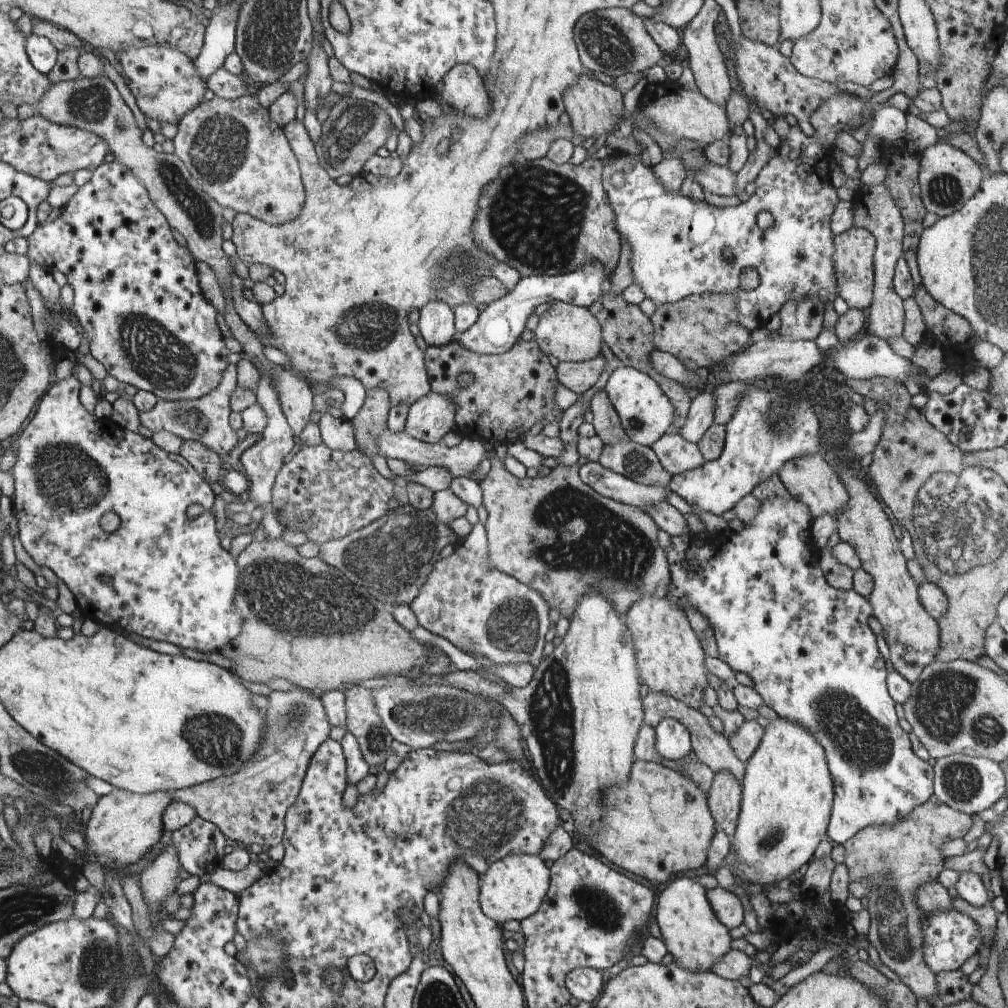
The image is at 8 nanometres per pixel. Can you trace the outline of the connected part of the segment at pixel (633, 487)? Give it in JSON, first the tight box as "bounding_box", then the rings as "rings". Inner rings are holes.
{"bounding_box":[580,461,670,508],"rings":[[[589,461],[580,467],[581,478],[598,494],[635,507],[646,508],[666,501],[670,487],[650,486],[630,480],[604,468],[599,461]]]}

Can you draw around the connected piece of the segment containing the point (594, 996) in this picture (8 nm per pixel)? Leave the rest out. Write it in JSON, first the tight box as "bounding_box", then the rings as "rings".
{"bounding_box":[566,967,604,1004],"rings":[[[580,967],[566,977],[566,988],[574,998],[593,1004],[604,992],[604,976],[598,969]]]}

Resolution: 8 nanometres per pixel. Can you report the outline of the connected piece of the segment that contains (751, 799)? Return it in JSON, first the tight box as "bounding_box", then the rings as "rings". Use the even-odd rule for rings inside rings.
{"bounding_box":[730,717,833,890],"rings":[[[780,717],[771,720],[763,730],[760,746],[745,763],[745,774],[741,780],[744,792],[741,794],[740,816],[736,833],[730,839],[736,852],[736,864],[730,869],[742,885],[767,890],[771,886],[786,885],[793,878],[798,878],[800,868],[813,859],[820,842],[828,838],[833,780],[828,770],[826,754],[814,734],[810,734],[810,730]]]}

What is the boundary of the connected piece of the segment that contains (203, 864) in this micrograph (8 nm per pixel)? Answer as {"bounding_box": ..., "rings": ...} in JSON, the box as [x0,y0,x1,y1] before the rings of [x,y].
{"bounding_box":[172,816,228,876],"rings":[[[198,816],[194,820],[172,833],[178,858],[188,874],[204,876],[221,866],[228,847],[222,831]]]}

